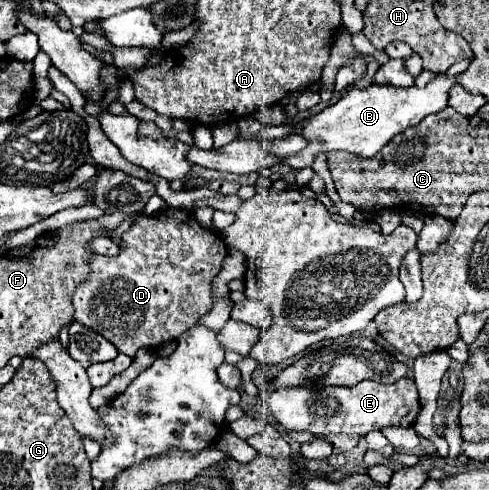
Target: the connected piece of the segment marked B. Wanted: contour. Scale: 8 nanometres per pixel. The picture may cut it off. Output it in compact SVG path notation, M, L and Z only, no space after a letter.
M444 73L436 75L426 87L390 87L390 85L384 85L384 87L378 87L378 85L370 85L366 89L348 89L338 103L334 105L328 105L326 109L322 109L320 113L316 113L314 117L310 117L302 129L302 135L308 137L308 149L304 149L304 153L296 153L296 157L288 157L288 163L290 167L294 169L302 169L302 167L310 167L312 165L312 159L320 153L320 151L348 151L348 153L354 153L354 155L362 155L362 157L374 157L384 145L388 145L392 141L392 137L396 137L398 133L402 133L406 127L412 127L412 125L418 125L426 115L432 115L432 113L438 113L446 107L448 103L448 91L456 85L456 77L448 77Z

